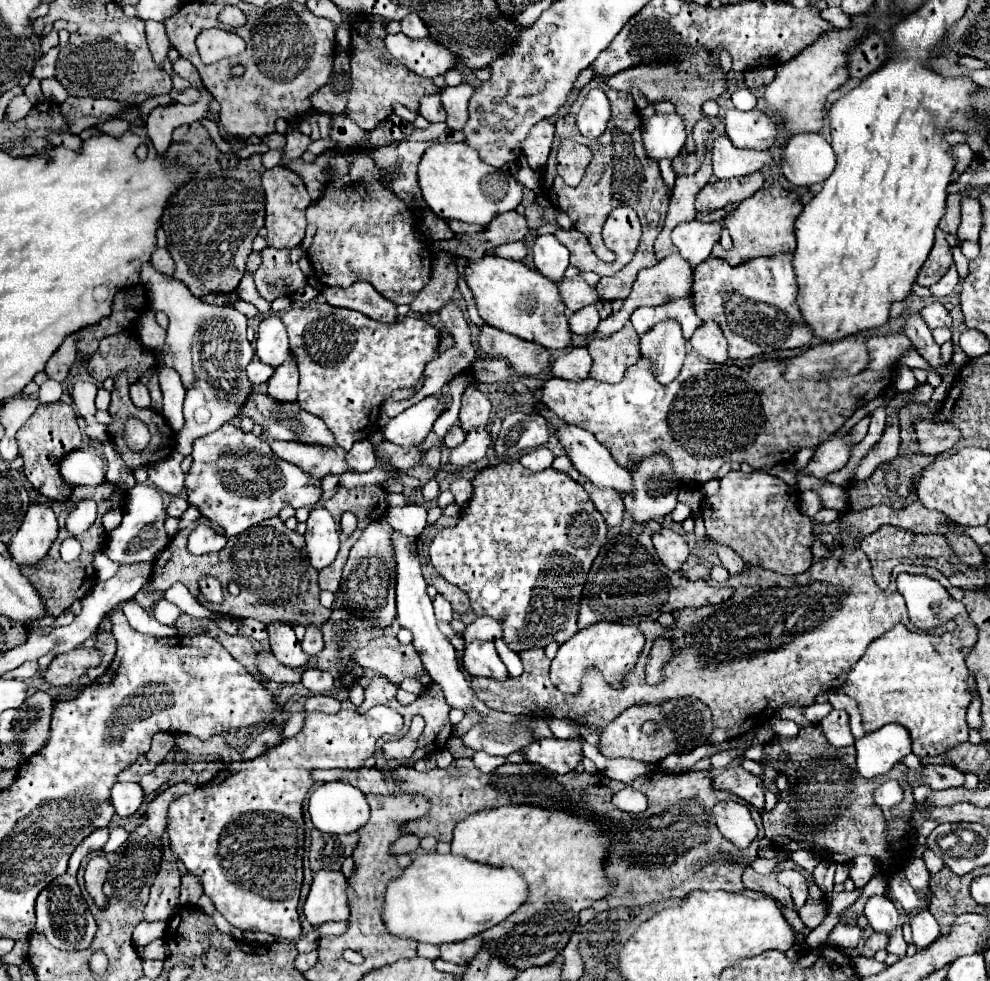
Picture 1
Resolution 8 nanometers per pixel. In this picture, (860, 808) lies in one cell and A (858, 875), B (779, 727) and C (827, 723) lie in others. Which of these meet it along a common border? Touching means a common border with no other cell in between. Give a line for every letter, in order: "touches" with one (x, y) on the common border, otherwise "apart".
A: touches (866, 855)
B: touches (788, 737)
C: touches (829, 742)

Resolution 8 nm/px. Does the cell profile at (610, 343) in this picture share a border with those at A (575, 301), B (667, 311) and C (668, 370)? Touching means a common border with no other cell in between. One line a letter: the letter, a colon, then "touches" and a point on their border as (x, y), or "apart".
A: apart
B: touches (634, 329)
C: touches (639, 347)

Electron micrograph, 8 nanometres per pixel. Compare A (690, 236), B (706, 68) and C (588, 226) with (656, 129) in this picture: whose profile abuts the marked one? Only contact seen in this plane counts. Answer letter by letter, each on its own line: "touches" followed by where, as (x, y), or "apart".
A: apart
B: touches (684, 127)
C: touches (643, 144)

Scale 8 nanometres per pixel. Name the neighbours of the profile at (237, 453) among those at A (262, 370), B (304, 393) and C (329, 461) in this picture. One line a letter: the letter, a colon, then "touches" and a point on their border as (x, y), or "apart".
A: apart
B: apart
C: touches (290, 463)

